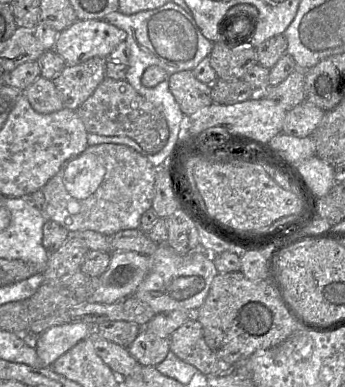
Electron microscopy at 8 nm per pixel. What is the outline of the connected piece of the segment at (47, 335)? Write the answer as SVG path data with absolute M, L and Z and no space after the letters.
M72 322L50 327L39 334L35 350L42 365L52 367L56 359L87 338L94 328L83 322Z

